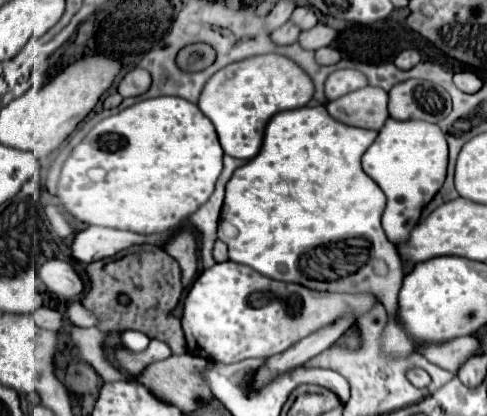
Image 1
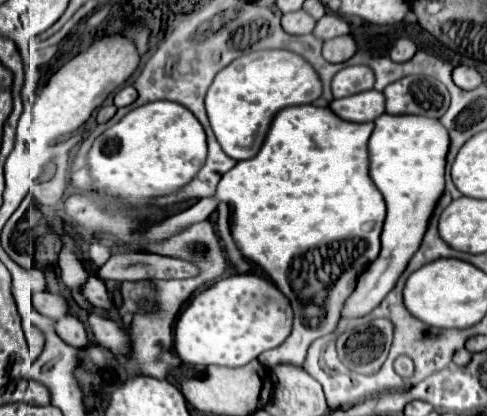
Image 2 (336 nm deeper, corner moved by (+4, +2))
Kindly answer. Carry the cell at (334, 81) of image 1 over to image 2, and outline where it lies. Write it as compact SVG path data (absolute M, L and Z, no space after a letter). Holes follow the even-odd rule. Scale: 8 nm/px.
M347 66L333 78L333 96L345 98L351 94L359 94L371 90L375 84L375 74L369 66Z

